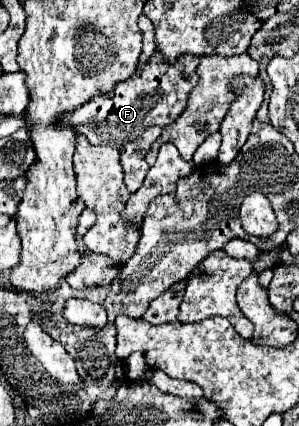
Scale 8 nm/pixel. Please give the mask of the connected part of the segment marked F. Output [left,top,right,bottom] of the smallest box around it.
[64,51,200,149]

